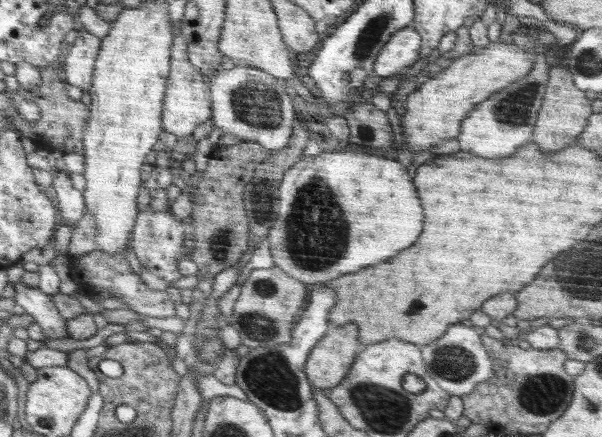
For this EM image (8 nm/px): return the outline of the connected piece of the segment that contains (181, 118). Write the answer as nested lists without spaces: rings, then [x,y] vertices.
[[[179,34],[175,36],[175,67],[170,67],[171,83],[166,85],[167,89],[167,112],[162,113],[164,132],[179,137],[188,137],[196,131],[197,126],[211,117],[211,95],[210,87],[207,87],[202,73],[190,63],[189,44],[185,37]]]

